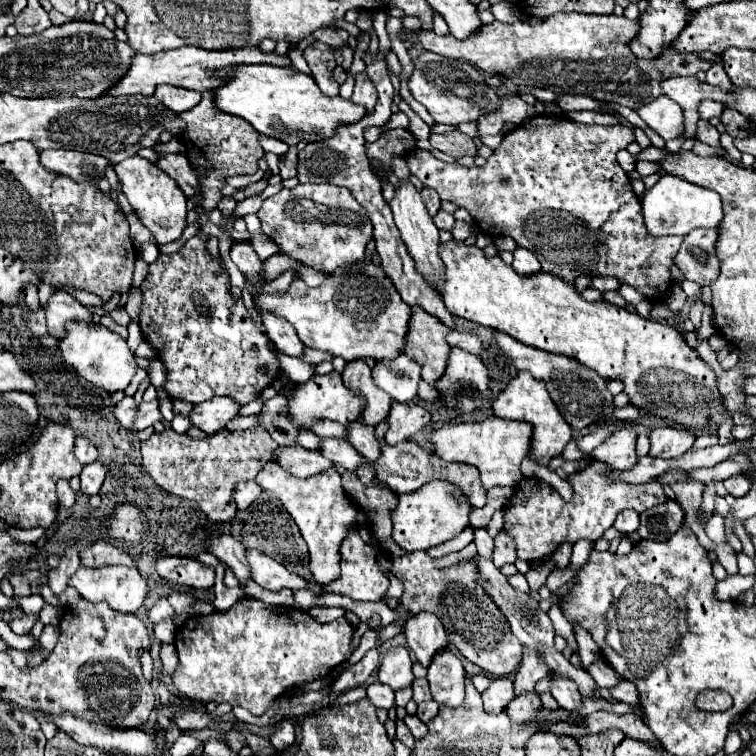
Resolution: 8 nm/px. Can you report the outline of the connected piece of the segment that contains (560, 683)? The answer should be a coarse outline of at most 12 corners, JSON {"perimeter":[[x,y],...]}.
{"perimeter":[[552,677],[550,693],[562,709],[582,711],[582,695],[572,681]]}

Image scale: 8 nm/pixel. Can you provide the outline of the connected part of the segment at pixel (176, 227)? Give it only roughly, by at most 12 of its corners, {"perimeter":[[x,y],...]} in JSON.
{"perimeter":[[140,155],[114,171],[158,245],[186,227],[176,181]]}

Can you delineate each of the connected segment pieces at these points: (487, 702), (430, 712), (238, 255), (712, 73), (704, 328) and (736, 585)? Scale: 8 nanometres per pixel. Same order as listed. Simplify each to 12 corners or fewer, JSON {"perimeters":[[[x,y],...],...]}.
{"perimeters":[[[508,677],[494,679],[482,693],[484,711],[500,715],[514,699]],[[434,699],[418,705],[418,717],[428,723],[440,705]],[[232,241],[230,257],[254,285],[262,269],[250,241]],[[722,57],[712,59],[706,71],[710,85],[720,85],[722,89],[734,87],[724,71]],[[704,305],[698,337],[708,339],[716,331],[714,311]],[[736,573],[716,585],[716,597],[734,601],[752,589],[754,575]]]}

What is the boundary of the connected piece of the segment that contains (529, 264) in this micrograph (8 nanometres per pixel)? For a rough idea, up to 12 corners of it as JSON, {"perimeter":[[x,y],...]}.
{"perimeter":[[526,249],[514,251],[512,267],[520,275],[536,275],[538,259]]}

